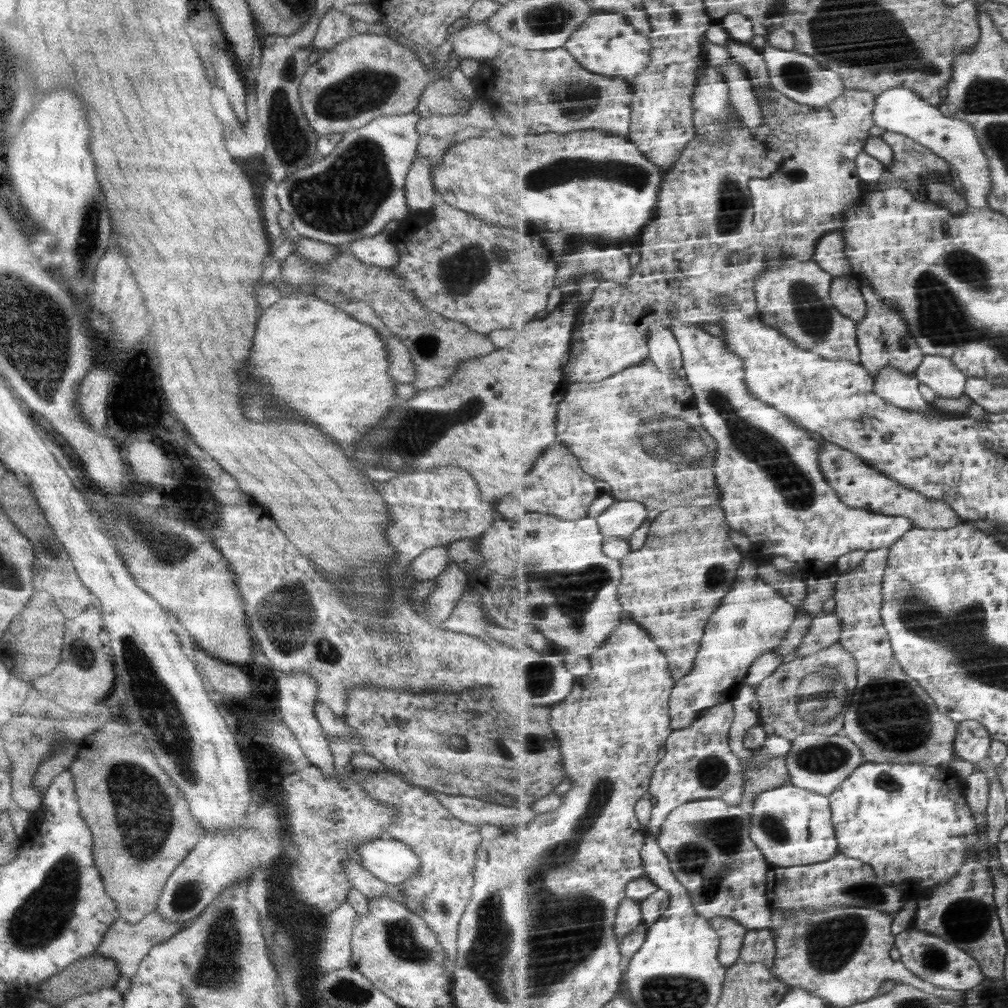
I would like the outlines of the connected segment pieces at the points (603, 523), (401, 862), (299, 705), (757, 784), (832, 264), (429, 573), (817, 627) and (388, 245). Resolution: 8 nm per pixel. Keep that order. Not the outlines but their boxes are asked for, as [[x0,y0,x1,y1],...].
[[597,501,650,536],[356,837,420,886],[276,673,334,775],[744,758,792,804],[813,230,853,277],[408,545,448,581],[794,614,846,657],[349,232,400,268]]

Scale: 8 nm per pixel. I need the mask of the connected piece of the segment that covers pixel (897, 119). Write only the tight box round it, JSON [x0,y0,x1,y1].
[874,87,994,209]

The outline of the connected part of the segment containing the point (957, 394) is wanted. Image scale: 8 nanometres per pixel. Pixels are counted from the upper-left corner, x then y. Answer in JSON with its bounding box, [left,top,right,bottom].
[916,355,969,398]

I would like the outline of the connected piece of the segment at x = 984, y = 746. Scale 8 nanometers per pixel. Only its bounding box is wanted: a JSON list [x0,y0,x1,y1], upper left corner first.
[955,722,994,764]

